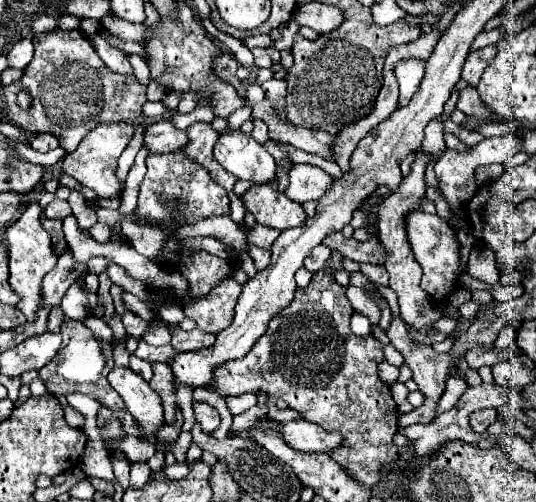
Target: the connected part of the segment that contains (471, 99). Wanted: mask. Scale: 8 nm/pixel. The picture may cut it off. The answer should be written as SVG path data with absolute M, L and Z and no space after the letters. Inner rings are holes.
M466 87L460 91L460 97L458 97L458 103L456 107L466 113L466 115L474 115L474 117L490 117L492 113L484 107L484 103L480 101L478 97L478 91L474 87Z

